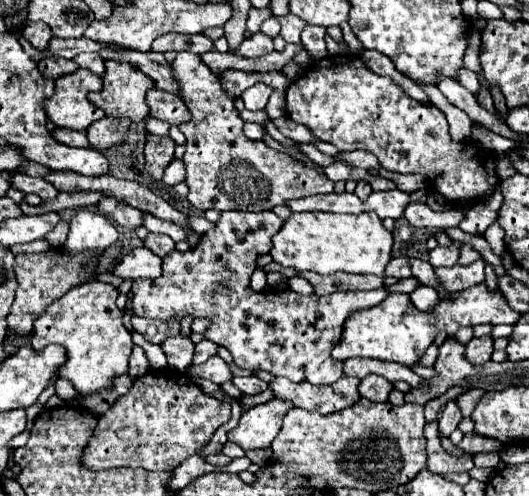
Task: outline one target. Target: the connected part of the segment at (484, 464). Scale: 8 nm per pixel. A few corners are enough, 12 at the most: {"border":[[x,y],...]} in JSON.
{"border":[[473,454],[479,468],[497,468],[497,454]]}

